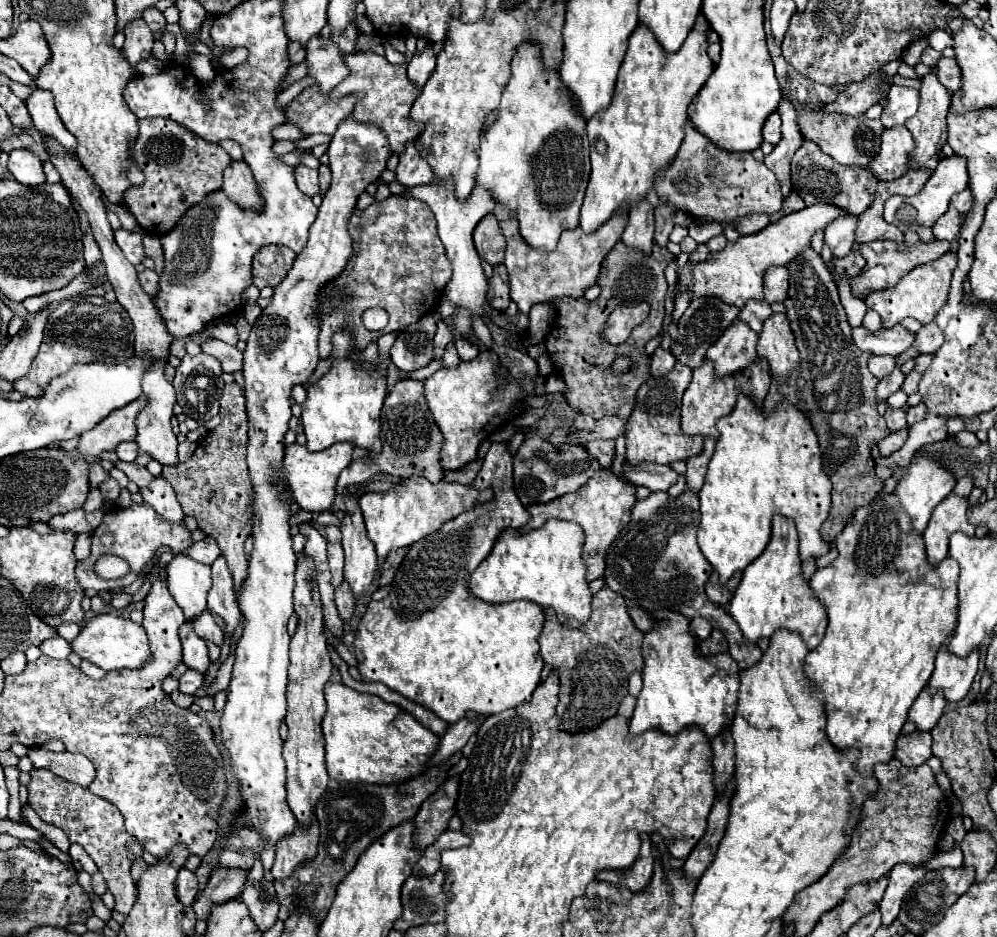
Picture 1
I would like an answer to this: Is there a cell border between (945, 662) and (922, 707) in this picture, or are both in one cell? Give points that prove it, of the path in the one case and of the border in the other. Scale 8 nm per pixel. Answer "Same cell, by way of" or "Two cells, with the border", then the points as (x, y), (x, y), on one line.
Two cells, with the border (928, 687), (928, 691), (932, 695), (935, 695), (938, 691), (942, 691), (943, 696), (945, 697), (945, 700), (948, 701), (949, 705)

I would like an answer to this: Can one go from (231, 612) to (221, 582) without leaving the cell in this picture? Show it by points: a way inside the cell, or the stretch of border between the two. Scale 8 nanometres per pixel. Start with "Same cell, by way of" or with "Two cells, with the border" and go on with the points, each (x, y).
Same cell, by way of (228, 597)

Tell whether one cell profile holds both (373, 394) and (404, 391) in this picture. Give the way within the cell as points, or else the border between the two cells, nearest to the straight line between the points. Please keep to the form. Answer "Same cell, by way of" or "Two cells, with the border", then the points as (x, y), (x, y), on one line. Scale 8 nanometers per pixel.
Two cells, with the border (368, 453), (378, 453), (378, 451), (382, 449), (382, 442), (380, 441), (380, 415), (383, 407), (383, 402), (385, 401), (388, 392)

